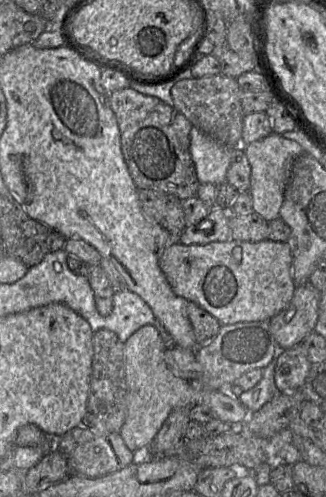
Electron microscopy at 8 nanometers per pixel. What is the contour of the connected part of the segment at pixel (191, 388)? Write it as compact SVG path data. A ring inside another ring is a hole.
M157 327L140 328L124 343L126 418L120 436L132 450L148 449L169 414L182 407L208 406L215 418L240 427L248 418L246 407L227 390L204 390L200 381L187 381L173 375L164 361L165 345Z

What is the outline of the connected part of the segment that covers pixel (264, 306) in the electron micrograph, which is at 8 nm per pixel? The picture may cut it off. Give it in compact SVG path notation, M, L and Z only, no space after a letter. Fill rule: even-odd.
M228 240L205 245L167 246L159 267L172 291L210 313L222 325L271 320L291 302L297 283L292 277L292 251L287 242Z

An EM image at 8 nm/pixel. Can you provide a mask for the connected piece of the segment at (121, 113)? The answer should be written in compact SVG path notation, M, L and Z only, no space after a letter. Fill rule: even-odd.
M132 88L109 93L110 106L120 130L121 150L129 174L138 189L150 189L176 196L180 200L197 196L200 182L190 153L192 123L173 106L155 96L142 94Z

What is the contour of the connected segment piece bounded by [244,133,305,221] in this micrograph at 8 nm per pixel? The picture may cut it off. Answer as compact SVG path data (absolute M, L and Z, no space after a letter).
M271 133L244 147L244 154L251 167L249 193L253 200L253 210L265 220L270 221L279 218L293 162L304 152L299 143L276 133Z

